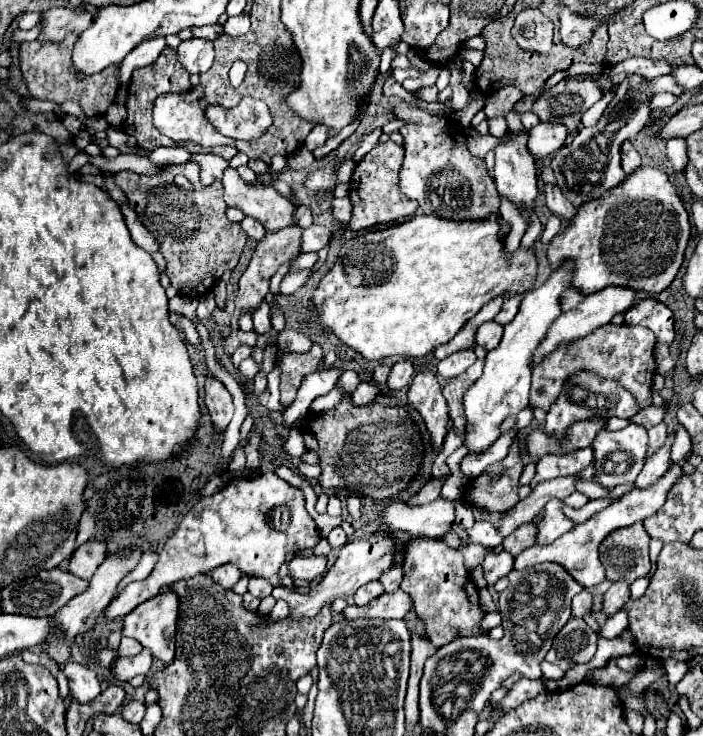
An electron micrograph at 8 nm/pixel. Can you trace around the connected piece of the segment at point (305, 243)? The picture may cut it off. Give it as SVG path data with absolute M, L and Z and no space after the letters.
M312 224L306 228L306 236L302 236L300 250L302 252L318 252L324 246L328 246L328 242L330 242L328 228L320 226L320 224Z

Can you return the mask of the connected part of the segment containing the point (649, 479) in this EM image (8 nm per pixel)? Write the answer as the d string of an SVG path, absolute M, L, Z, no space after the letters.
M674 432L668 434L664 446L660 450L656 450L644 464L642 472L638 474L638 480L636 480L636 488L646 488L650 484L654 484L670 466L670 448L672 448L672 436Z

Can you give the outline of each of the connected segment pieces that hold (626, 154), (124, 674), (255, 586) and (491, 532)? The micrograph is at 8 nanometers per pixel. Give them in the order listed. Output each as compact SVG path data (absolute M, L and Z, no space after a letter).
M626 140L626 142L622 144L622 168L624 168L626 176L628 176L632 170L636 170L638 166L640 166L640 154L638 154L636 148L632 146L632 142Z
M142 650L138 656L130 656L130 658L114 658L112 666L110 666L110 672L112 676L126 684L132 680L132 676L138 676L138 674L148 674L148 668L152 666L152 654L148 650Z
M250 578L250 584L248 584L248 592L250 594L254 594L256 598L266 598L266 596L270 596L270 592L272 592L272 584L268 584L268 580L264 580L264 578Z
M480 521L477 522L471 529L467 530L468 543L480 544L485 547L496 547L501 545L504 537L489 523Z

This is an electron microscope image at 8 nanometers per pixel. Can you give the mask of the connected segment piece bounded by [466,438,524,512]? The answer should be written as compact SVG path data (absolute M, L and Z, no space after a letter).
M518 438L510 448L510 454L502 460L502 464L508 468L504 476L500 476L498 480L490 480L490 476L478 476L470 488L470 484L466 486L466 500L478 508L484 510L498 510L498 512L506 512L510 508L514 508L518 504L518 486L516 486L516 478L520 478L520 472L524 468L522 460L520 460L520 446L518 446Z

